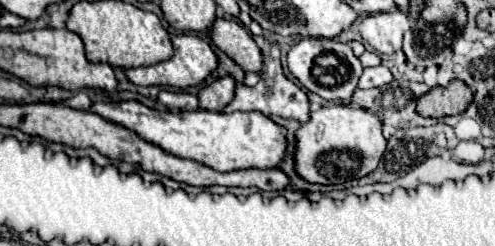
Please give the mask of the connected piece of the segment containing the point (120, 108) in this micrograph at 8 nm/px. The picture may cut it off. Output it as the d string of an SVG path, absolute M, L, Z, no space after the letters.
M139 101L93 103L89 109L107 121L133 129L139 137L159 145L177 157L201 161L217 171L233 169L275 169L287 153L287 129L271 121L267 115L251 113L217 113L217 111L155 111Z

